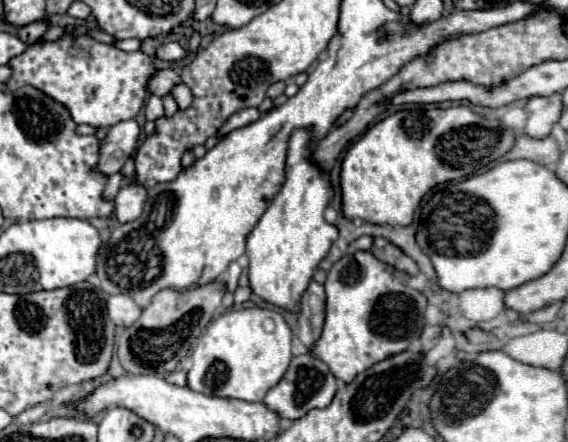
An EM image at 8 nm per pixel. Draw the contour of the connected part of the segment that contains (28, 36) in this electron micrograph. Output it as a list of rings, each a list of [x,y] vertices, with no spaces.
[[[34,21],[30,25],[24,25],[24,27],[18,27],[18,37],[24,41],[24,43],[36,43],[38,39],[42,39],[42,35],[48,31],[50,23],[48,21]]]

